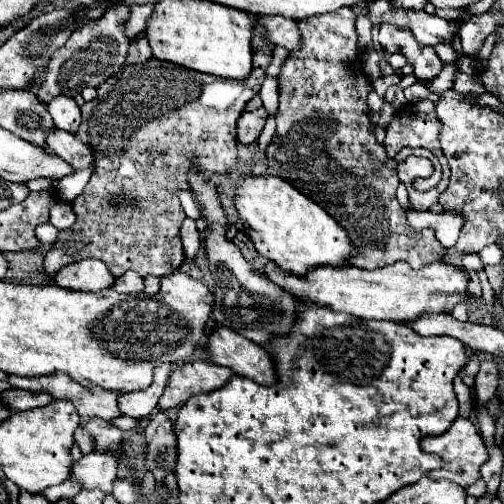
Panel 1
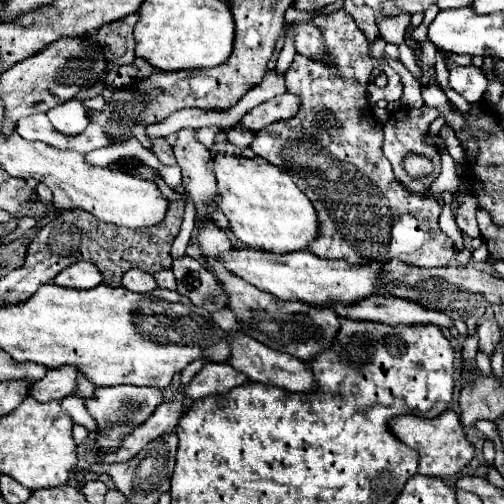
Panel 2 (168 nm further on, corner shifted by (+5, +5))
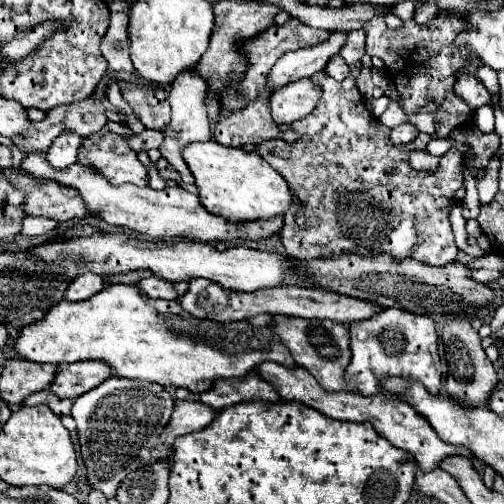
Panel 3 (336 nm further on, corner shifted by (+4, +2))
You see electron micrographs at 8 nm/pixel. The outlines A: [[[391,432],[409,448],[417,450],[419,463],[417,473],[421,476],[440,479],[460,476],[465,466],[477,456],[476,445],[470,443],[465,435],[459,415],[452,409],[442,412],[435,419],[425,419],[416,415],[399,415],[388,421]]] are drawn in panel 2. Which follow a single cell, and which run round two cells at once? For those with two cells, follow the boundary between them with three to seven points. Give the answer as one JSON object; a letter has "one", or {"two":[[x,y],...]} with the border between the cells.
{"A":"one"}

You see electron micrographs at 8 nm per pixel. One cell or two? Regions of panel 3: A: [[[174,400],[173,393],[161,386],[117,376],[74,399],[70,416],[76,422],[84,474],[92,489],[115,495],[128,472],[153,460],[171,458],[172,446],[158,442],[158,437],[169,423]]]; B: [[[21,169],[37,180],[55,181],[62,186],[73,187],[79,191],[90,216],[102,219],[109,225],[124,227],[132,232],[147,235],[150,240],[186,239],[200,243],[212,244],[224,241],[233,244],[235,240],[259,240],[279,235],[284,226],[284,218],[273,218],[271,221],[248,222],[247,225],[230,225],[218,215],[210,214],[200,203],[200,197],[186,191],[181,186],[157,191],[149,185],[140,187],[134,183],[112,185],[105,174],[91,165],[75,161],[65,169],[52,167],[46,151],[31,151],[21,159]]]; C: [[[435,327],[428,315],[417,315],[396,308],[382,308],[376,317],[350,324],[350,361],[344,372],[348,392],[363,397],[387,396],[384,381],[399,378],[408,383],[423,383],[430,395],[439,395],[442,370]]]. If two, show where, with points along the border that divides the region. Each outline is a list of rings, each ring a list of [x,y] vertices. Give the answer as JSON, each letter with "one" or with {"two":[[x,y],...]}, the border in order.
{"A":"one","B":"one","C":"one"}

